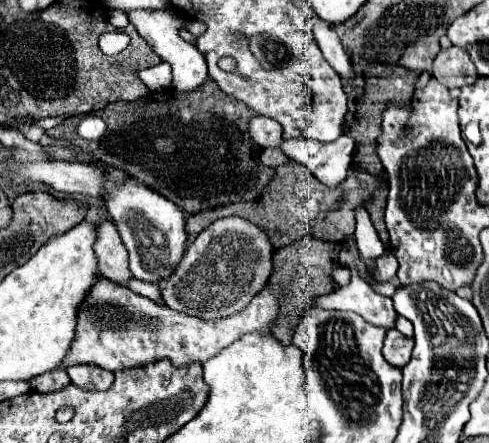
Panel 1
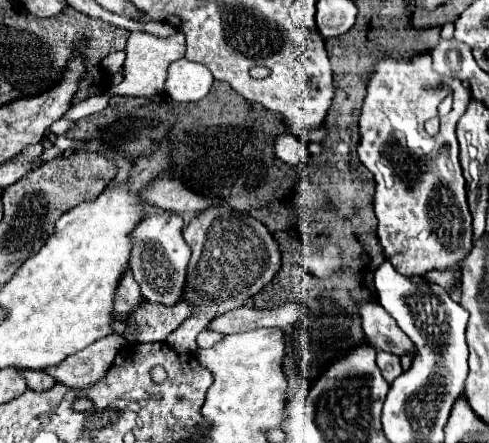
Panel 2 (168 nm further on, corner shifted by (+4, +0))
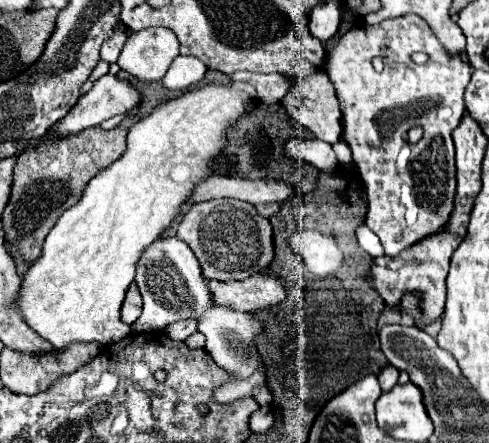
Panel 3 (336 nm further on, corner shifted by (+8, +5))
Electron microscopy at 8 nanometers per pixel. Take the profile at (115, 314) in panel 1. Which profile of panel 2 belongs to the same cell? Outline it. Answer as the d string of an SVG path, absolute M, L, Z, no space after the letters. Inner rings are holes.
M202 331L202 333L198 335L196 343L198 343L198 347L200 347L200 349L206 349L206 347L212 347L212 345L216 345L216 343L218 343L222 337L224 337L224 335L220 335L220 333L214 333L214 331Z

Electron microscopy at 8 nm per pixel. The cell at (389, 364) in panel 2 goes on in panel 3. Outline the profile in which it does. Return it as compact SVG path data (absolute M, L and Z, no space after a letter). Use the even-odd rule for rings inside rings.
M392 364L384 366L384 368L380 370L380 374L378 374L378 380L380 380L382 392L386 392L388 388L392 388L392 386L398 382L398 370L396 370Z

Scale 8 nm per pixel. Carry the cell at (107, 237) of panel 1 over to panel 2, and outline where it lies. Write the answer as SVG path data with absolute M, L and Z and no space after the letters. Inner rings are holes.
M130 271L124 273L118 289L116 289L116 303L114 303L114 313L118 317L118 321L126 321L134 311L136 307L144 301L142 293L140 293L140 287L136 285L134 277Z

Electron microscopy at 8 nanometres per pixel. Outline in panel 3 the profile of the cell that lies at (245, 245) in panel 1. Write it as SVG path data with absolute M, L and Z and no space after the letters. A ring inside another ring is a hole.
M234 198L192 204L178 224L178 238L192 248L206 280L244 280L262 272L274 260L270 222L262 218L252 204Z

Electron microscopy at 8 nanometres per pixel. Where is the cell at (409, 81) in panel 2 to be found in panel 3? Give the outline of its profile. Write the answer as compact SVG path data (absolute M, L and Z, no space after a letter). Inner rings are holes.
M406 14L382 20L376 26L360 24L346 32L340 42L328 50L326 72L340 100L344 116L344 140L352 150L360 178L366 186L366 224L380 238L386 256L398 256L402 250L412 248L420 240L442 232L452 216L456 196L454 142L450 134L466 112L464 90L470 82L472 68L466 66L460 56L450 58L420 16ZM418 52L428 56L424 64L416 64L412 60L412 54ZM414 126L422 126L424 136L420 142L410 144L406 134Z

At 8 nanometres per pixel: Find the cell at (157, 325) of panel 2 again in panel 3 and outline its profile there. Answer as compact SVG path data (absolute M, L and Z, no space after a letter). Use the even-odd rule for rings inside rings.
M258 272L256 276L232 284L220 284L218 280L210 280L208 288L216 306L234 308L240 312L268 308L282 302L286 296L282 280L272 278L266 272Z

